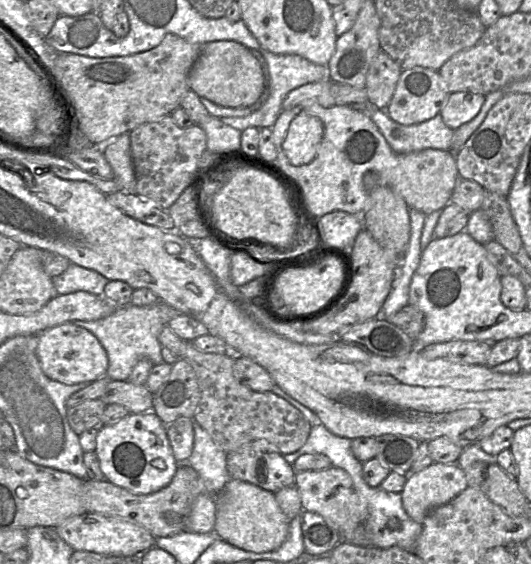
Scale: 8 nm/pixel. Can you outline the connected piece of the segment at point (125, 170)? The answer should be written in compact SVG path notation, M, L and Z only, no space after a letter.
M124 133L102 146L102 153L110 164L121 192L135 194L136 178L130 150L129 133Z

